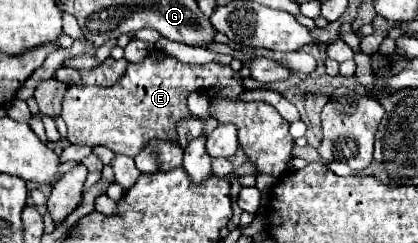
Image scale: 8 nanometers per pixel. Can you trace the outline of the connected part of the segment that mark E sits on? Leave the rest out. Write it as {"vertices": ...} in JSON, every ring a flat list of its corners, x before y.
{"vertices":[[156,48,150,50,142,62,128,64,124,76,108,88,68,86,66,100,62,104,62,120,68,126,68,142,86,144,90,148,106,146,116,154,132,158,142,152,152,138,178,142,178,122,194,118,186,106,186,98,196,90,204,90,210,96,210,116,214,116,220,124,232,122,238,128,238,142,260,174,278,178,286,172,294,138,288,132,290,124,276,112,274,106,266,102,242,102,238,96,246,88,234,78,234,70,230,66,218,62,202,66,182,64,174,56]]}

